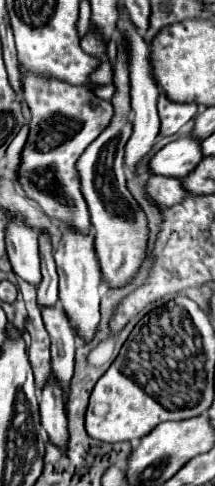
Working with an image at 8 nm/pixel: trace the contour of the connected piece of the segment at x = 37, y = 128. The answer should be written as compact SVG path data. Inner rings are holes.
M21 70L23 98L31 110L29 140L21 154L19 184L23 192L35 200L47 216L53 216L61 226L73 226L89 232L89 210L79 190L75 160L85 146L109 124L113 108L105 100L93 98L85 86L71 86L59 80L45 80L41 76Z

